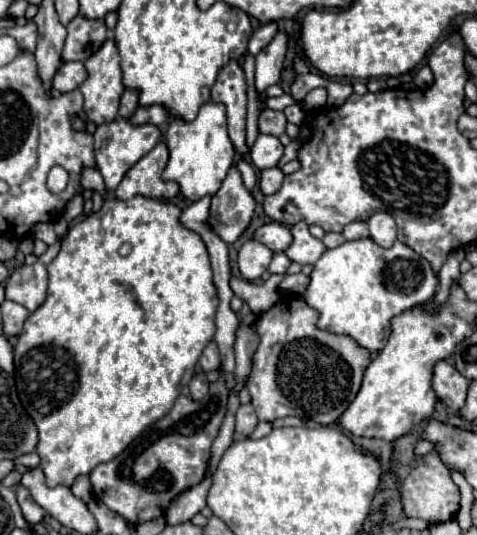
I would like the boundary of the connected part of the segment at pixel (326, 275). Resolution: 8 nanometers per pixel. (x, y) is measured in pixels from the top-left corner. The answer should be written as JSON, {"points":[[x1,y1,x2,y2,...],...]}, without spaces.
{"points":[[356,239,328,249,316,261,310,283,300,297,320,313,318,329,348,335,360,347,378,353,388,341,390,319,434,299,436,287,438,277,430,269,430,263,418,257,408,245,396,241,390,249,382,249,372,239]]}

